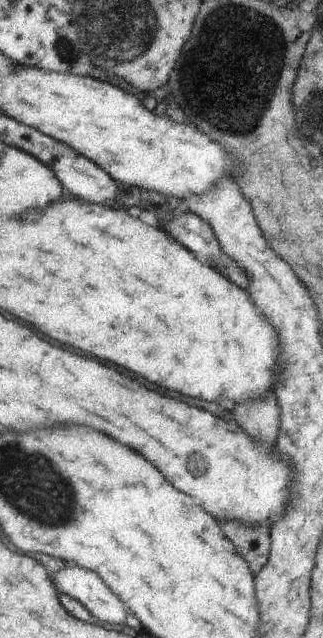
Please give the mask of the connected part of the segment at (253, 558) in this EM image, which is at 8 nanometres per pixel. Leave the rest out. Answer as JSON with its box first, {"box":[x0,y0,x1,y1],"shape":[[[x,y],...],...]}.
{"box":[223,523,273,575],"shape":[[[225,523],[223,527],[225,535],[229,535],[229,539],[239,547],[239,553],[245,557],[253,573],[259,575],[269,565],[273,551],[273,535],[269,533],[269,527],[245,527],[241,523]]]}

